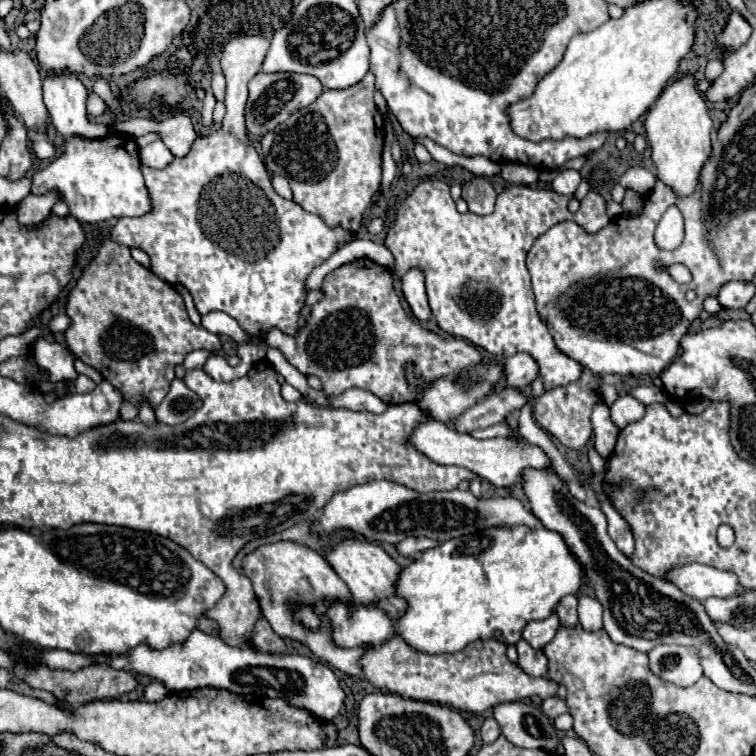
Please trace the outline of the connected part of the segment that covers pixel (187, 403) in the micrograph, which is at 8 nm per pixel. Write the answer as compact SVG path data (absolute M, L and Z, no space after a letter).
M176 377L164 401L156 409L156 421L166 425L180 425L188 417L192 417L192 413L198 411L200 405L202 405L200 397L192 389L188 389L182 379Z

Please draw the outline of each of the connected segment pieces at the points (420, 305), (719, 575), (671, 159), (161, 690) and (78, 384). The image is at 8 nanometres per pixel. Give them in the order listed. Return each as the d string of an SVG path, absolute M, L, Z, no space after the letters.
M408 269L402 277L402 293L406 301L410 303L412 313L420 319L426 321L430 319L430 305L426 299L426 287L424 287L424 273L420 269Z
M690 563L668 573L668 581L672 581L682 593L704 601L708 597L734 597L744 587L740 585L738 577L728 571L714 569L710 565Z
M684 77L668 85L646 115L646 137L652 149L652 163L656 177L668 185L674 195L688 197L696 191L700 181L700 169L712 153L712 129L714 123L708 115L706 101L696 89L694 77Z
M148 683L144 687L144 699L146 701L162 701L168 695L168 689L162 683Z
M78 375L78 379L74 381L74 391L76 393L90 393L94 387L96 387L96 383L86 375Z

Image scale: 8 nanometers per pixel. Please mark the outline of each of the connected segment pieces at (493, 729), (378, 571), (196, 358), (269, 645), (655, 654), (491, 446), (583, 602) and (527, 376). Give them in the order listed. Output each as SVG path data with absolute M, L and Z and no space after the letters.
M488 717L488 719L482 723L482 739L484 739L484 743L496 741L498 735L500 735L500 727L496 725L494 717Z
M342 541L326 555L326 561L348 585L356 603L384 609L384 613L388 613L388 617L392 619L400 619L406 613L408 603L396 595L396 581L402 573L402 567L380 545L366 541Z
M196 350L189 353L184 362L183 366L186 370L192 370L196 368L201 368L204 366L207 359L211 356L211 353L204 350Z
M258 617L250 643L256 651L262 651L262 653L282 653L286 649L284 639L272 631L272 627L264 617Z
M656 645L656 649L652 649L648 657L650 657L650 669L658 677L680 687L690 687L704 675L700 655L696 653L694 647Z
M428 413L426 421L418 425L412 433L412 443L418 451L440 465L458 465L474 471L476 475L490 481L494 487L512 487L522 483L524 469L552 469L550 457L538 447L518 437L494 437L494 439L474 439L468 433L456 433L456 429L432 419Z
M580 595L578 597L578 615L580 625L588 631L596 631L602 627L602 605L594 597Z
M516 353L506 359L504 373L506 373L506 381L510 387L522 389L538 377L538 365L528 353Z

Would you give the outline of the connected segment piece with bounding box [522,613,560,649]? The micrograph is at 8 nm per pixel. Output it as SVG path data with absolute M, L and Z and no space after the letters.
M552 613L548 619L542 621L530 621L522 633L522 637L534 647L534 649L542 649L548 641L552 641L552 637L558 631L558 615Z

